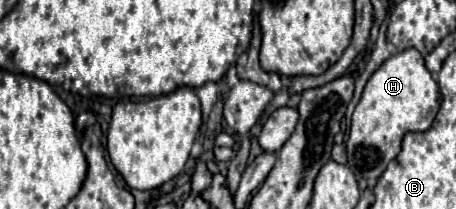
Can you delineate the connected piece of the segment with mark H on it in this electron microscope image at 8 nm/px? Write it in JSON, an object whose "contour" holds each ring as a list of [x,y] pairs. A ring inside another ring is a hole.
{"contour":[[[414,48],[390,56],[368,80],[362,98],[352,114],[350,136],[346,140],[348,166],[358,178],[374,182],[386,166],[398,156],[402,140],[408,132],[426,132],[434,118],[438,104],[438,84],[424,66],[424,58]]]}

